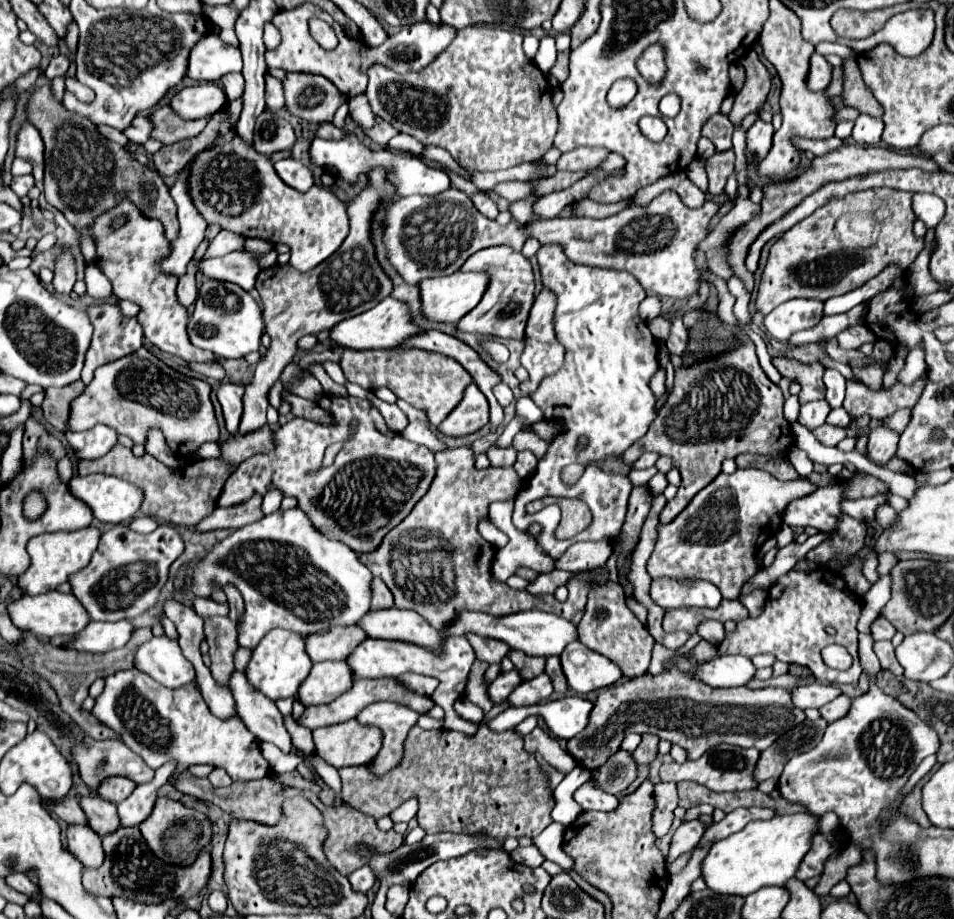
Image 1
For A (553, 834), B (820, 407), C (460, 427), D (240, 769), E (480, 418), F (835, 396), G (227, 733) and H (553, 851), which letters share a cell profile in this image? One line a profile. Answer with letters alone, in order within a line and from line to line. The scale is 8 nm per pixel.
A H
B
C E
D G
F

